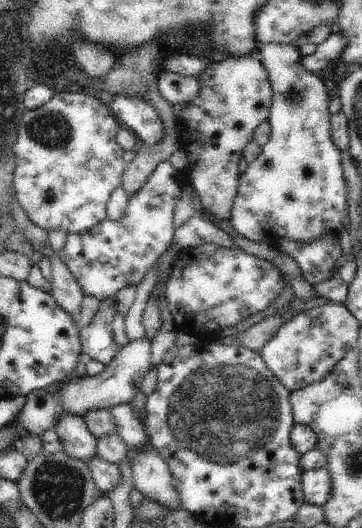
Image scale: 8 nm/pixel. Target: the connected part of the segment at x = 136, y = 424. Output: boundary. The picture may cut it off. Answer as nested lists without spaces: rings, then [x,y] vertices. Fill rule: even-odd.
[[[121,403],[111,410],[118,435],[128,444],[131,452],[149,446],[148,434],[144,423],[133,412],[129,403]]]

